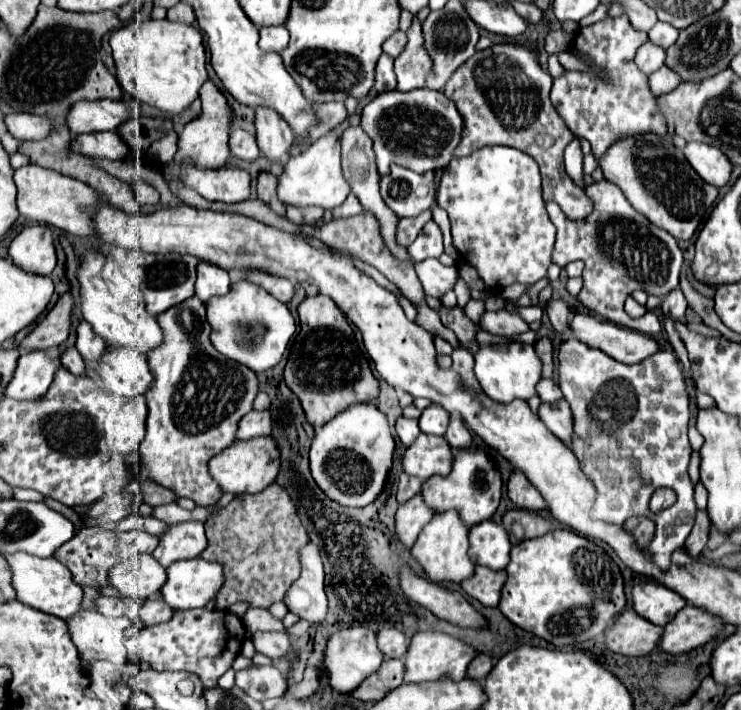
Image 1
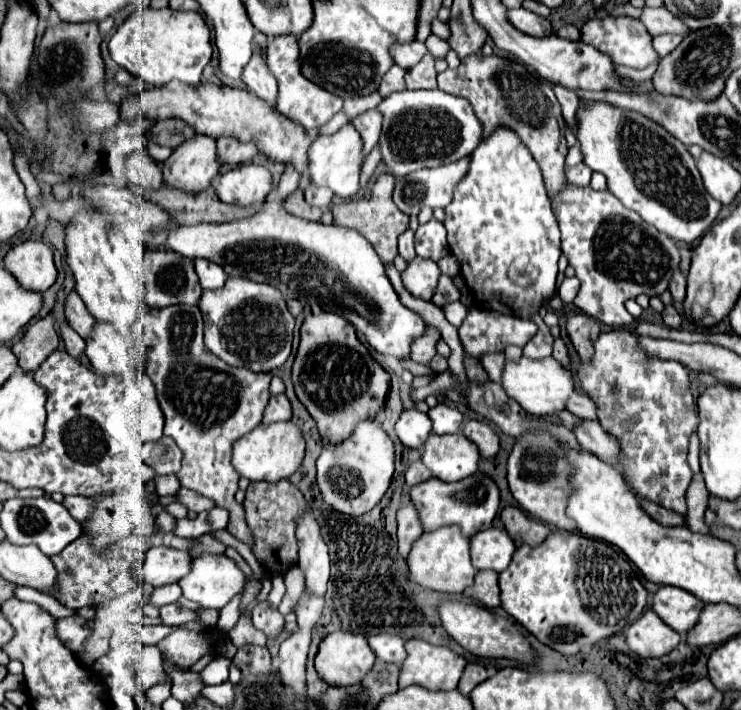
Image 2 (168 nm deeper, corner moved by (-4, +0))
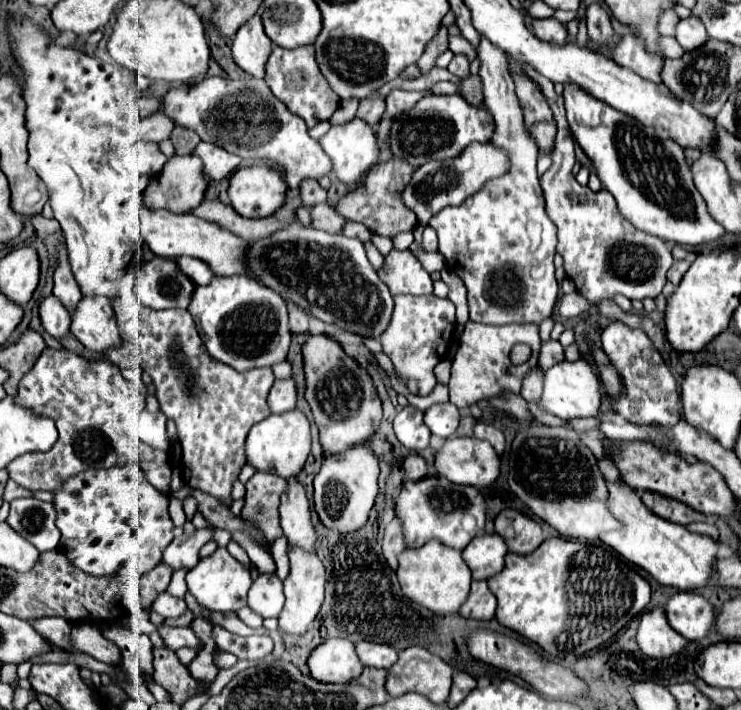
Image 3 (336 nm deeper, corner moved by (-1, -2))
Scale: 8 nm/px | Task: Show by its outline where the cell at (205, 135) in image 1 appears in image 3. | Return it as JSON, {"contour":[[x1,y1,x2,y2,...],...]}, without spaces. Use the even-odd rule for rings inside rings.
{"contour":[[185,155,185,157,171,157,163,171,151,179,151,185,145,189,143,193,143,201,149,209,165,209,165,211,173,211,173,213,191,213,205,195,207,183,203,177,203,163,199,157,195,155]]}

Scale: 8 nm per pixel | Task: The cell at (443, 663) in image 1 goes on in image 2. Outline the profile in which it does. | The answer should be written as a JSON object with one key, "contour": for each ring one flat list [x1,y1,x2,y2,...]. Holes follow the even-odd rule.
{"contour":[[422,639,406,641,408,657,400,667,400,689,420,685,430,691,452,691,458,687,466,659,444,645,430,645]]}

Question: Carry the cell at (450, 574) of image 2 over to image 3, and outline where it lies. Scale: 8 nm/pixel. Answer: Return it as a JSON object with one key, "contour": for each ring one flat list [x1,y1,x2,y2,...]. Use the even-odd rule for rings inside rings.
{"contour":[[429,541,419,549,405,549,399,555,399,569,397,569,397,581,401,583,401,591,405,591,405,595,409,595,409,599,413,599,417,605,433,611,435,615,453,615,459,611,459,607,465,603,467,595,469,595,469,585,471,585,471,571,467,567,467,563,461,557,461,551,451,549,441,545,439,541]]}

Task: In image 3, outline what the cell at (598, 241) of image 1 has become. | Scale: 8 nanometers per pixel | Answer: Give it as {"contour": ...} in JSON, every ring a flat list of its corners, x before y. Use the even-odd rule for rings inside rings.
{"contour":[[523,67,523,73,541,87,557,121,557,137,551,151,553,165,541,177,541,189,547,201,547,215,557,227,557,253,565,261,567,277,571,277,577,291,593,303,611,299,615,293,623,293,625,297,639,301,645,297,655,299,663,291,667,283,665,275,673,265,667,243,645,231,637,231,637,227,633,227,617,211,617,203,609,191,601,189,593,193,589,187,583,187,575,181,571,173,575,165,575,145,565,119,563,97,557,95,553,83,549,83,549,79,543,75,537,75,533,67]]}

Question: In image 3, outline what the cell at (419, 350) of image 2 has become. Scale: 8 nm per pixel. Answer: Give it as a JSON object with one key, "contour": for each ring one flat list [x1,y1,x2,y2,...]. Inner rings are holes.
{"contour":[[397,295,395,309,389,327,379,335,383,353,391,359,395,373,405,381,409,393,429,395,437,385,433,375,435,365,445,359,449,343,455,331,455,305,449,299,439,299,435,295]]}

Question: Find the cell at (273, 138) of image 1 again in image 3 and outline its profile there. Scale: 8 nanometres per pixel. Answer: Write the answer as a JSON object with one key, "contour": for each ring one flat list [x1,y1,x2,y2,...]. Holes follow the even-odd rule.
{"contour":[[253,15,233,39,233,59,235,63,249,75,263,79,265,77,265,61,269,51,273,49,273,41,265,35,261,15]]}

